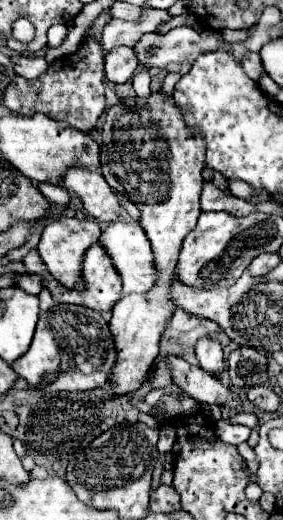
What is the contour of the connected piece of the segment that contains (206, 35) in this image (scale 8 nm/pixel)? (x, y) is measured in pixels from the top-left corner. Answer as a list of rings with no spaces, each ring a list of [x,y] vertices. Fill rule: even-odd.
[[[181,26],[167,34],[145,34],[135,44],[135,54],[141,66],[147,68],[165,68],[167,64],[181,64],[185,58],[191,62],[197,60],[203,52],[213,52],[215,48],[223,46],[225,40],[211,30],[203,30],[197,34],[197,30]]]

